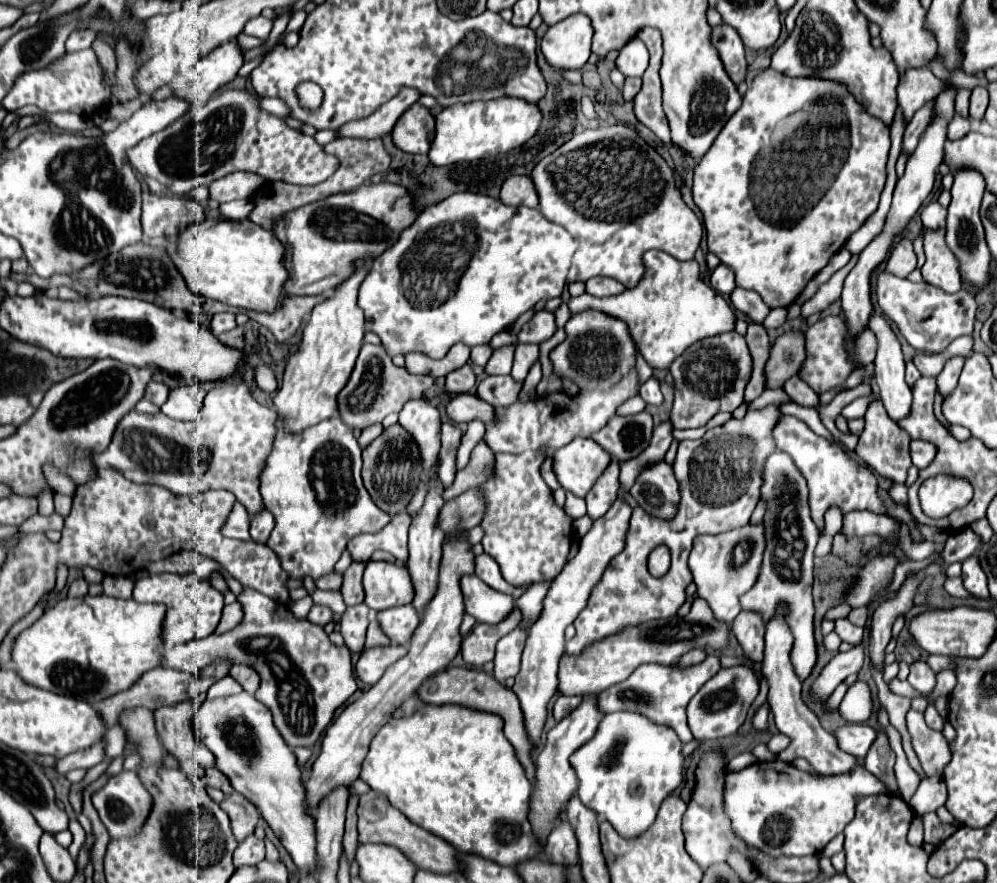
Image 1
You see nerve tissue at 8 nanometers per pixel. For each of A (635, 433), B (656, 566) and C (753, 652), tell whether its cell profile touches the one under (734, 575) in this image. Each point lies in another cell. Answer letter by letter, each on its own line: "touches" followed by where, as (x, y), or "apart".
A: apart
B: apart
C: touches (736, 616)

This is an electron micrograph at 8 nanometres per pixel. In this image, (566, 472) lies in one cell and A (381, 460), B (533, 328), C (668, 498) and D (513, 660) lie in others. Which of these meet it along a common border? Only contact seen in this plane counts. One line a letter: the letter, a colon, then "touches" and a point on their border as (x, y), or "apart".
A: apart
B: apart
C: apart
D: apart

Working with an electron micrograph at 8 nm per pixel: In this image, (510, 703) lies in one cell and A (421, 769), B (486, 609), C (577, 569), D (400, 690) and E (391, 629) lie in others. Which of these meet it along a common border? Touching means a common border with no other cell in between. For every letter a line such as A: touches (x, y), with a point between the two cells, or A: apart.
A: touches (503, 731)
B: apart
C: touches (524, 717)
D: touches (432, 675)
E: apart

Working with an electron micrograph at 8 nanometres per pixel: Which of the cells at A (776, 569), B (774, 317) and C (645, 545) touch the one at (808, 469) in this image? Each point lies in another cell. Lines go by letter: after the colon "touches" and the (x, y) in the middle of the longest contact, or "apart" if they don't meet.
A: touches (806, 484)
B: apart
C: touches (772, 433)

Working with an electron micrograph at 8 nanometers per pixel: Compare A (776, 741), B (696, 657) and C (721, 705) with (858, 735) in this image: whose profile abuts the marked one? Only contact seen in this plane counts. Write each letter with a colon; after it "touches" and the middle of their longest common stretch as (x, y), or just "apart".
A: apart
B: apart
C: apart

